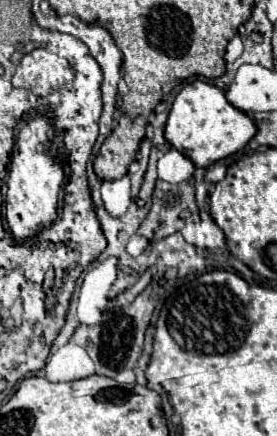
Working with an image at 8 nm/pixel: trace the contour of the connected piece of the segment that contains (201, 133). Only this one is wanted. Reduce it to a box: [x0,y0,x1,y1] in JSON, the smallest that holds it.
[165,79,257,169]

